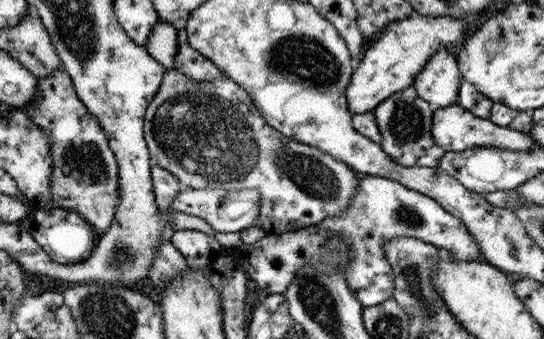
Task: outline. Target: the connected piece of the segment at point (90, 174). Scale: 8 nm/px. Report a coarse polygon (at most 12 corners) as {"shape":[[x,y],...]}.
{"shape":[[59,69],[20,111],[44,130],[51,205],[112,224],[119,169]]}

